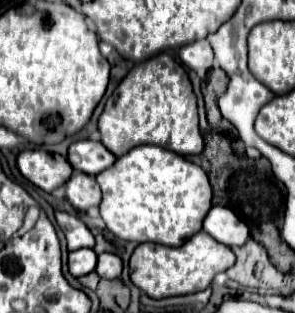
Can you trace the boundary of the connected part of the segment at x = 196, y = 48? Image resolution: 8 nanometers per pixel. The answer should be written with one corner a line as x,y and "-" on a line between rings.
201,39
201,41
195,41
195,43
183,45
179,49
179,59
189,69
193,69
199,77
203,77
213,67
213,49
211,49
207,39

